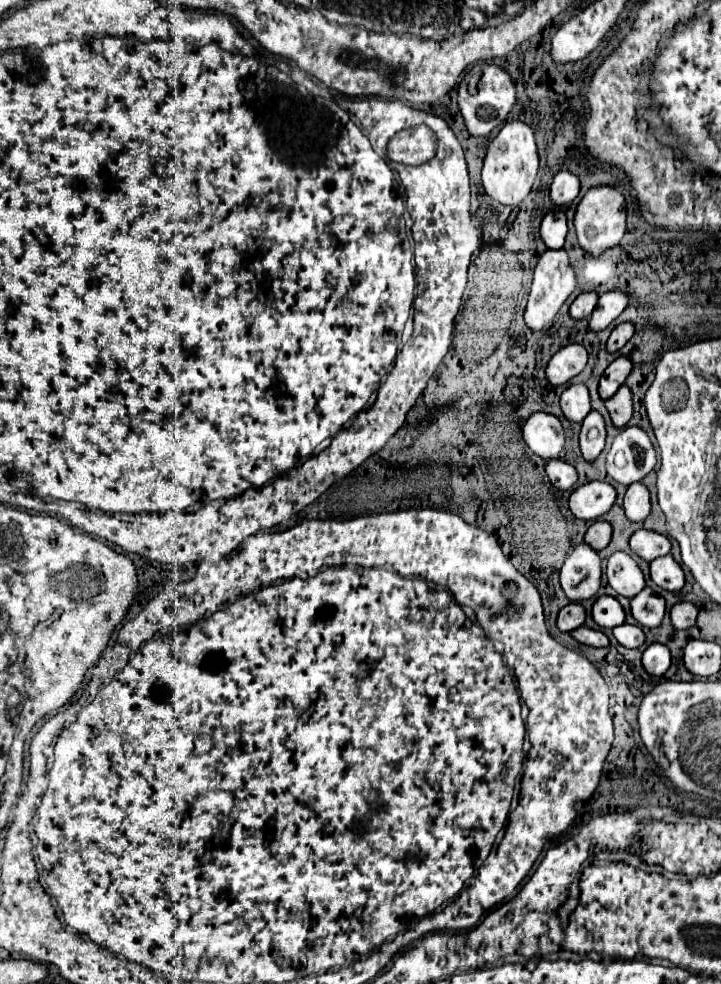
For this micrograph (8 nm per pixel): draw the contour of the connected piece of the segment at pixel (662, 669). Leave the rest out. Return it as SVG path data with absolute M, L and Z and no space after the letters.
M651 644L645 652L643 652L643 668L651 674L651 676L663 676L671 666L671 654L669 648L663 644Z

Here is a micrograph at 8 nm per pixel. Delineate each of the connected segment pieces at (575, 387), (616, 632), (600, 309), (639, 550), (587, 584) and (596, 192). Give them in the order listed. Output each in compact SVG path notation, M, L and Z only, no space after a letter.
M575 382L565 388L561 394L561 410L569 422L583 422L583 418L589 414L589 390L585 384Z
M621 624L621 626L613 628L613 636L617 638L619 644L623 644L627 648L639 648L645 642L645 634L643 634L641 626L633 626L633 624Z
M611 290L611 292L605 292L599 296L599 302L597 302L597 308L595 312L591 314L591 320L589 320L589 328L599 332L599 330L605 330L629 304L629 296L621 290Z
M635 530L631 536L631 550L643 558L645 562L653 562L659 556L669 554L671 544L667 540L667 536L653 532L653 530Z
M585 542L579 544L561 568L561 586L571 602L583 602L597 594L601 584L601 560Z
M601 184L589 188L587 194L581 198L573 220L579 244L583 246L583 250L587 250L593 256L599 256L603 250L617 246L625 234L625 218L627 218L625 198L615 186Z

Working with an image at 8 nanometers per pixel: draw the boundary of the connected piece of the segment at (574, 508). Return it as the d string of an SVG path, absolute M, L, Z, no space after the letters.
M589 482L573 490L569 498L571 512L581 520L597 520L615 504L617 492L607 482Z

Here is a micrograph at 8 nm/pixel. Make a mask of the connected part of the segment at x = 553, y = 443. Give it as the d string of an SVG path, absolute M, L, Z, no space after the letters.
M537 412L523 426L527 446L545 460L557 460L563 454L565 432L557 416Z

